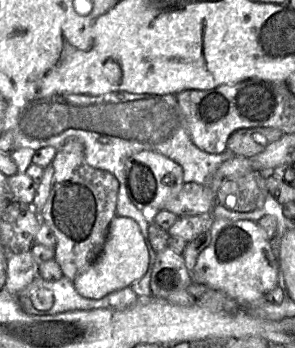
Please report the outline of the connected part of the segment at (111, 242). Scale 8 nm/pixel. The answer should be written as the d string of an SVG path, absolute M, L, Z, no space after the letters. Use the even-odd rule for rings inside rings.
M115 216L101 255L73 280L73 284L84 297L102 298L141 279L147 272L148 264L149 252L138 224L131 218Z

